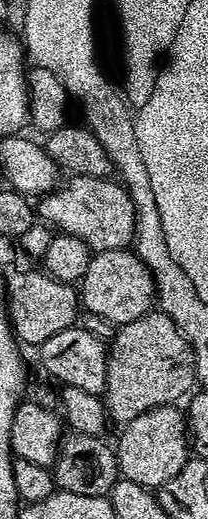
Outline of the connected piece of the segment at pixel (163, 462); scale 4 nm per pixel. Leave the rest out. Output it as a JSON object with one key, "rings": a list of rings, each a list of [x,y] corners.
{"rings":[[[174,404],[159,406],[124,424],[119,441],[115,443],[118,472],[122,478],[146,489],[158,489],[181,471],[191,451],[187,419],[178,409]]]}

